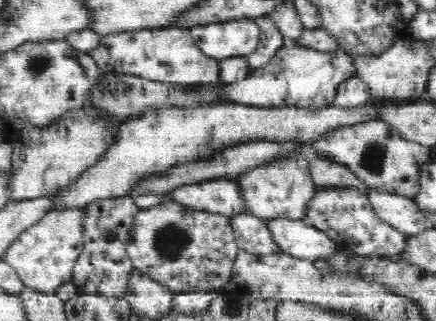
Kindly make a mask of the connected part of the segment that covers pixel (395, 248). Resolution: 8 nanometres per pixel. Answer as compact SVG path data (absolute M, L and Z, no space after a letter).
M317 186L316 194L311 200L306 216L311 219L311 226L315 226L317 230L323 230L323 233L331 238L331 241L338 244L339 250L347 251L356 256L377 256L377 254L380 254L381 256L393 257L405 250L409 238L379 219L371 207L366 193L354 189L323 189Z

